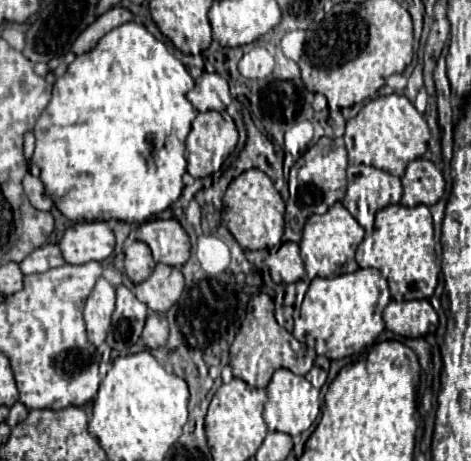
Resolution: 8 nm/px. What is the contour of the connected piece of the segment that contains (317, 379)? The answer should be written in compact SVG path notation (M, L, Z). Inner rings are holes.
M314 366L305 376L305 378L309 382L311 382L314 387L321 388L326 382L327 376L328 376L327 371L317 366Z

